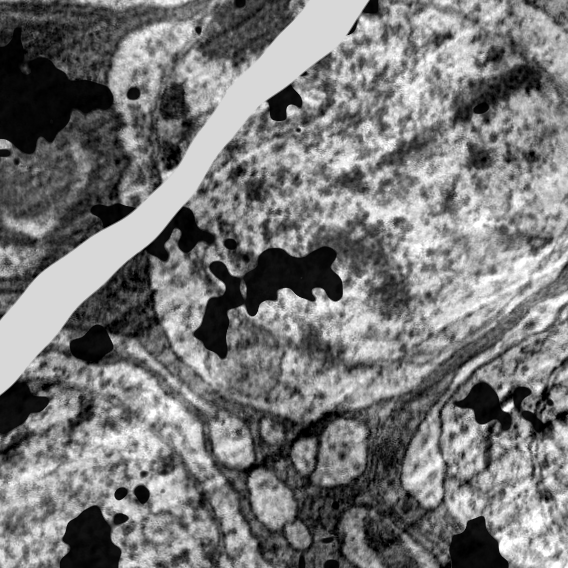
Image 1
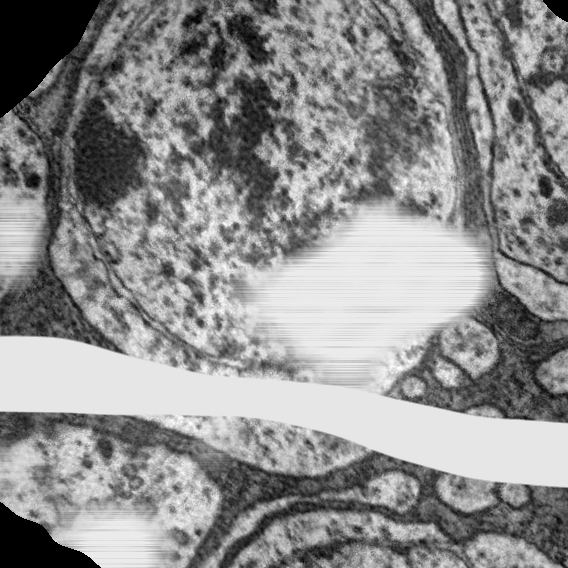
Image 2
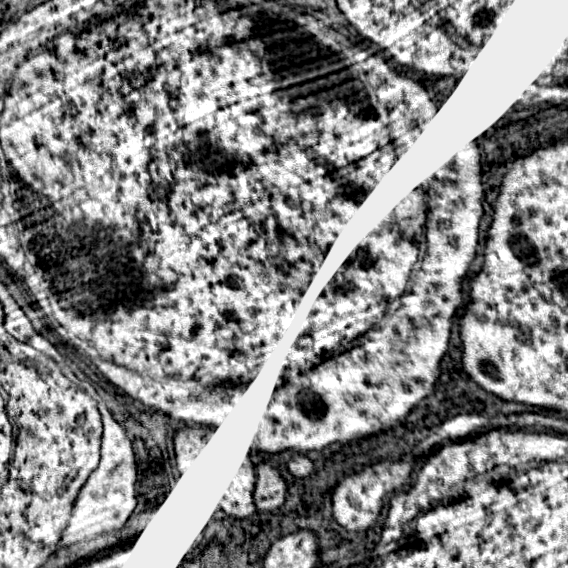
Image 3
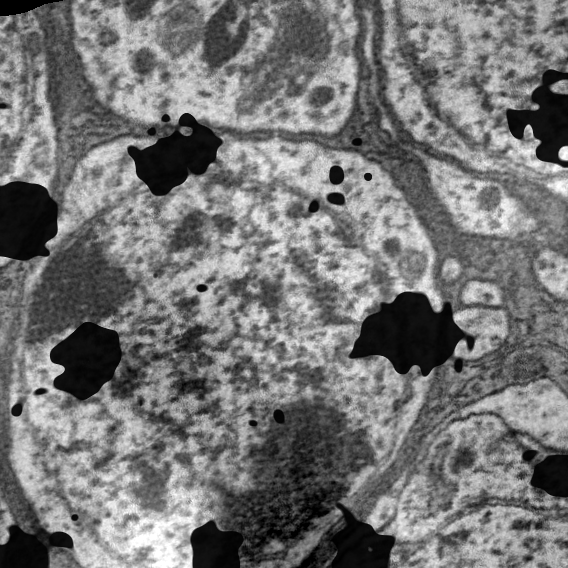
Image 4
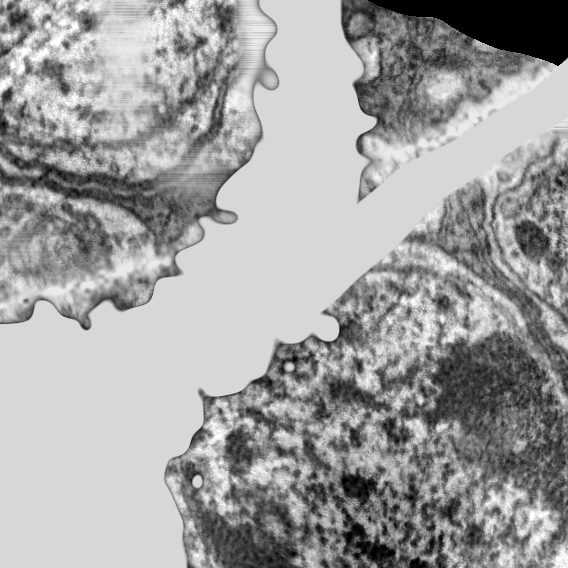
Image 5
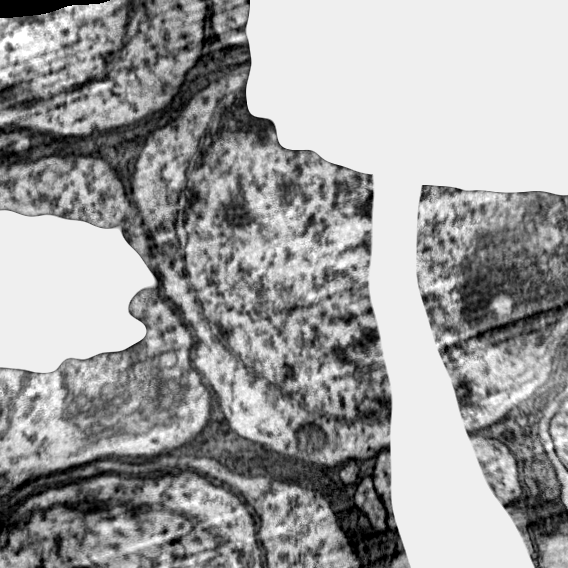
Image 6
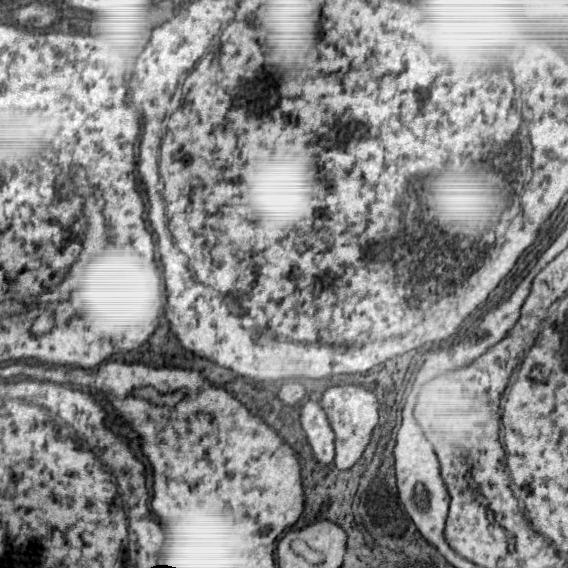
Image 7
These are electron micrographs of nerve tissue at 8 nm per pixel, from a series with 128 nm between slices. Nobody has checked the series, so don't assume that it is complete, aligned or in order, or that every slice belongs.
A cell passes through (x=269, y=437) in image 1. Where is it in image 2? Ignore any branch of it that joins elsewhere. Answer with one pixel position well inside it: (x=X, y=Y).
(x=414, y=387)

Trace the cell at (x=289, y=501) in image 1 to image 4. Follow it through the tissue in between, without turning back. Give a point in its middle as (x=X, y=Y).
(x=554, y=269)

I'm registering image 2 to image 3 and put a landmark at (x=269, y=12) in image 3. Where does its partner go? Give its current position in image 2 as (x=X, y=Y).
(x=86, y=105)

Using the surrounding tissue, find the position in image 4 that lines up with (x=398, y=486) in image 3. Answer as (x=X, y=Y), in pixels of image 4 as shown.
(x=450, y=168)

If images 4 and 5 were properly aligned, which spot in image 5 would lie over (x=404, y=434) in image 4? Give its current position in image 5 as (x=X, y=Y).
(x=495, y=294)

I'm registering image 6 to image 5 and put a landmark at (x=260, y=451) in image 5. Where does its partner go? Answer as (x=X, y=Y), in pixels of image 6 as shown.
(x=250, y=226)

